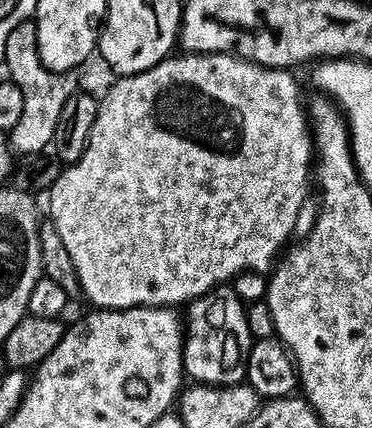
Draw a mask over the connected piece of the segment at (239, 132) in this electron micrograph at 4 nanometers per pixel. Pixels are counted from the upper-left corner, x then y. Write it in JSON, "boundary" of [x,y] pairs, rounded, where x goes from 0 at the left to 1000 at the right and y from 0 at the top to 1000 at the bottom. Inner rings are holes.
{"boundary":[[[495,121],[492,133],[470,131],[452,129],[406,161],[312,187],[293,217],[269,234],[228,362],[218,362],[199,386],[177,388],[132,444],[132,514],[159,537],[164,561],[196,603],[196,624],[207,624],[220,692],[234,692],[247,715],[272,722],[355,722],[371,713],[481,717],[567,675],[608,668],[664,629],[715,640],[763,589],[772,551],[790,540],[804,495],[825,470],[825,439],[841,432],[841,322],[831,264],[820,252],[820,227],[815,236],[804,220],[790,168],[718,161],[616,124]]]}

